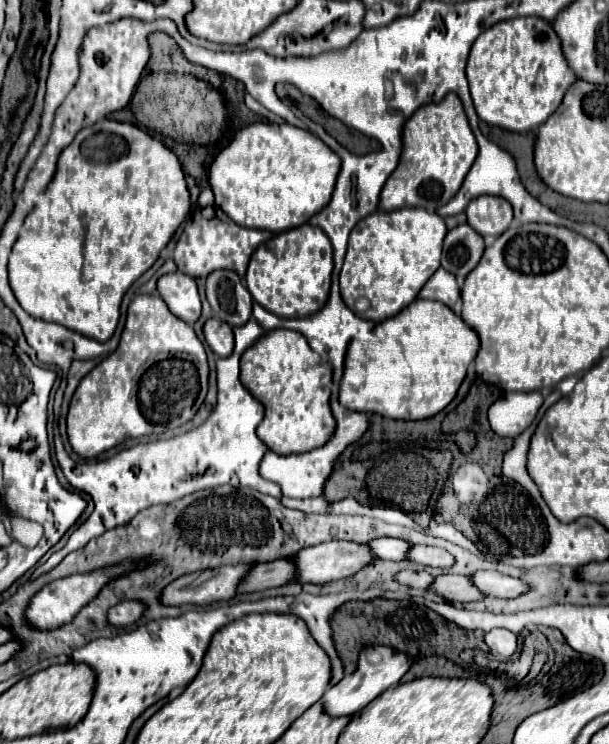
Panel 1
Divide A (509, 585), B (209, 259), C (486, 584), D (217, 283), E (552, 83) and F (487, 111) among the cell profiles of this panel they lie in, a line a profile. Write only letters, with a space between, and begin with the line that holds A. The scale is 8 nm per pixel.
A C
B
D
E F

